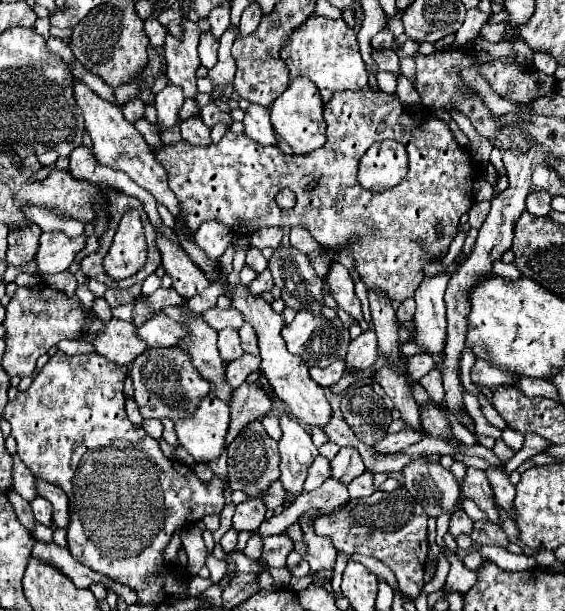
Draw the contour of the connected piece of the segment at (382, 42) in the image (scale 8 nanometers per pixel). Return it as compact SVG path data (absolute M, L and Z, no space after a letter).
M384 30L384 32L378 32L374 38L372 38L372 48L390 48L394 42L394 34Z

